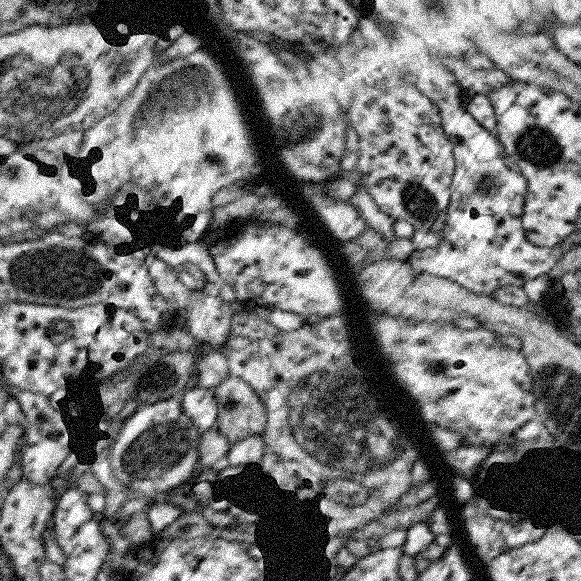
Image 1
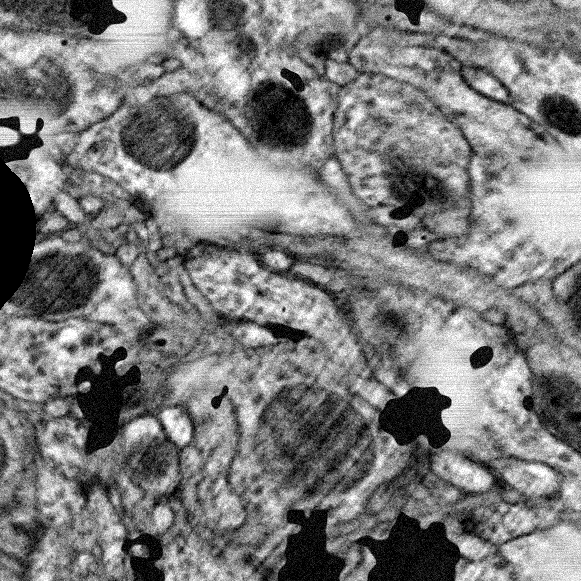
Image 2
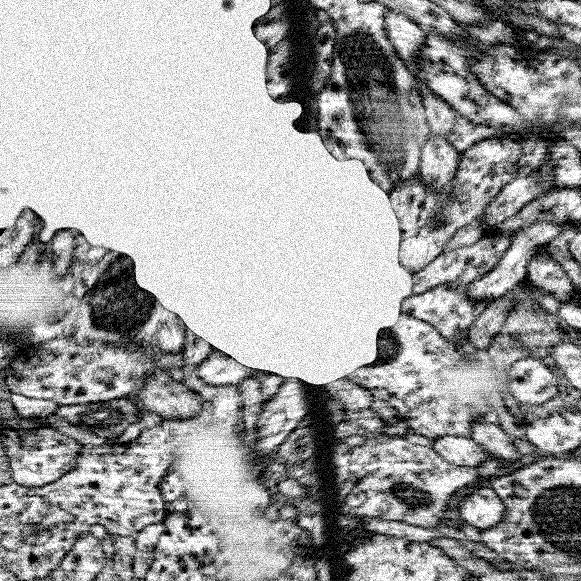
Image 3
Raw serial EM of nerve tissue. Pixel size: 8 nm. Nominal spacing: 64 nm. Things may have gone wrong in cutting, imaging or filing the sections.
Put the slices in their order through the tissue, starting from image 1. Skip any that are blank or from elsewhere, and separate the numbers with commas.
1, 2, 3

